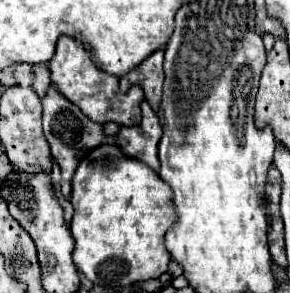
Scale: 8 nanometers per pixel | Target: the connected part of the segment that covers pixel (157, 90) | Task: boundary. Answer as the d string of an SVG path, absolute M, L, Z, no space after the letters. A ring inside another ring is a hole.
M164 50L152 52L134 70L130 70L124 76L120 76L120 90L126 92L130 84L140 84L144 88L144 94L146 94L146 100L150 102L150 106L154 110L158 110L158 102L160 102L160 94L162 94L162 84L164 84L162 60L164 60Z

